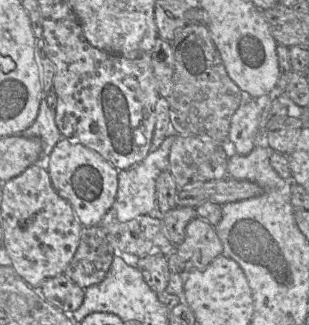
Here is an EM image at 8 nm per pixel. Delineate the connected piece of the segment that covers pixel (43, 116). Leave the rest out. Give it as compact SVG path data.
M43 93L36 119L26 130L21 132L24 137L37 137L42 142L41 158L37 163L45 163L57 142L62 138L55 123L55 109L47 105L47 94Z

